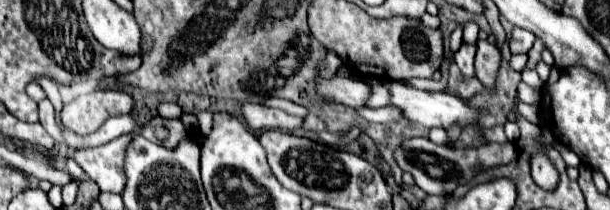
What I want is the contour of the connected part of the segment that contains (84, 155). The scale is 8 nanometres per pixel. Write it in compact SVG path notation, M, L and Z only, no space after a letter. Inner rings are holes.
M141 131L125 133L105 145L93 147L93 149L81 149L69 153L83 171L87 173L89 179L93 179L101 191L107 193L121 193L125 189L125 155L127 147L133 143L133 139L141 135Z

